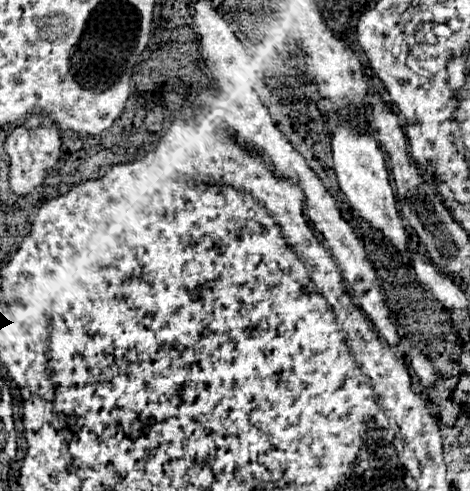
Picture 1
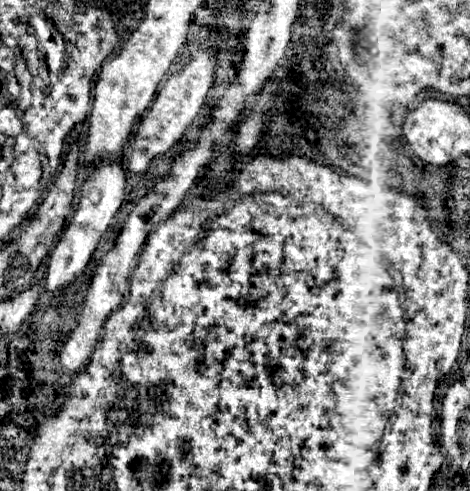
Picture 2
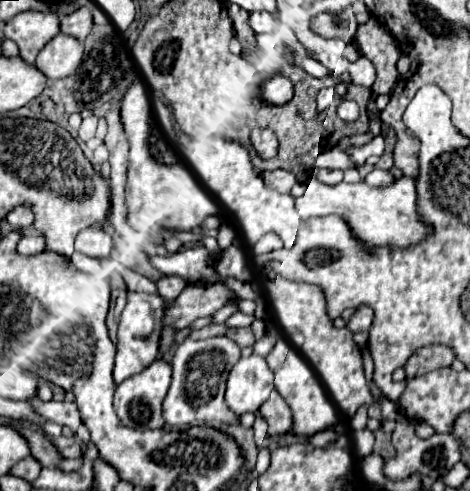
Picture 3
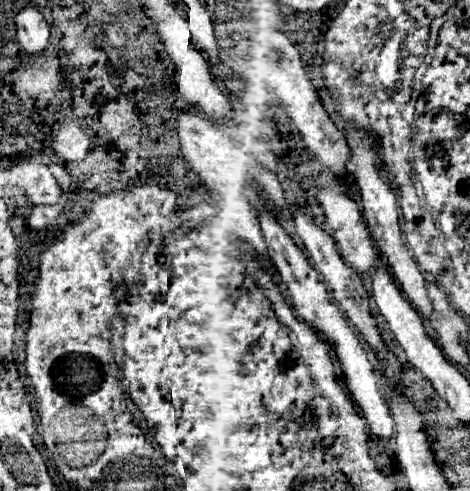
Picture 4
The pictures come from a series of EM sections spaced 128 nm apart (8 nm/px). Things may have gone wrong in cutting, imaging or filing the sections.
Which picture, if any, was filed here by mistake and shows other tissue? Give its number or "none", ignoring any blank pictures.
3

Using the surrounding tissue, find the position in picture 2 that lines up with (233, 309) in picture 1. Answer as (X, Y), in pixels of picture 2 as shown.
(232, 313)

